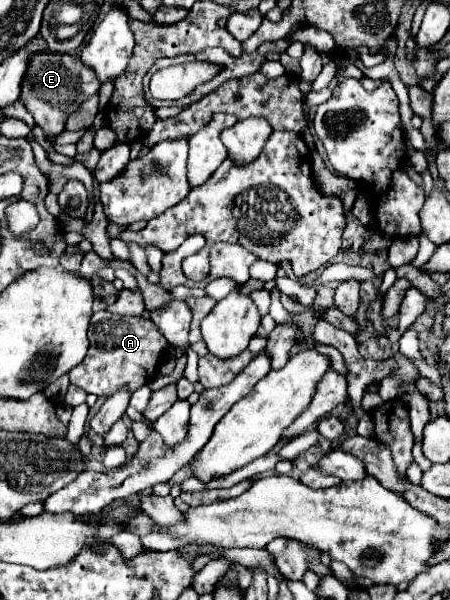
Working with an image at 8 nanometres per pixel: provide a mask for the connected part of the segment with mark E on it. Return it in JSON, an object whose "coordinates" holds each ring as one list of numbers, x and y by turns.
{"coordinates":[[47,52,31,60,19,98,25,102,27,110,33,114,37,126,45,132,45,136,57,138,65,130,65,118,77,110,85,98,99,92,99,86,101,84,95,76,95,70,87,68,87,64,83,64,77,56]]}

